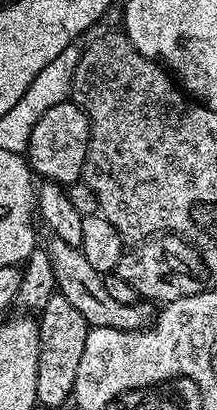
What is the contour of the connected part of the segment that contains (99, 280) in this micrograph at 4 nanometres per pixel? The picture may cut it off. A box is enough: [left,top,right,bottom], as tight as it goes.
[47,236,155,327]

